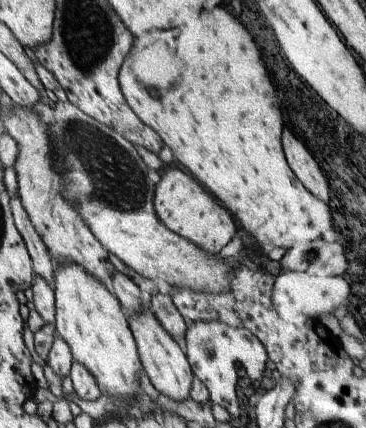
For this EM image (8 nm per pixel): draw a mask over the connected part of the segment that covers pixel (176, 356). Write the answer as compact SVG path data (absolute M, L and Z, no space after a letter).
M144 304L144 310L138 310L128 319L128 328L132 331L132 336L138 346L138 356L142 362L142 368L148 374L154 388L171 398L176 402L184 402L190 396L192 380L194 380L192 366L188 358L182 351L182 348L176 343L176 340L160 326L158 318L154 316L151 306Z

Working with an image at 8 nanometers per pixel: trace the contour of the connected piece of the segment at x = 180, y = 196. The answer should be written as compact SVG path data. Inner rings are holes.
M180 168L167 169L160 175L159 183L155 184L153 202L155 212L166 228L190 240L208 254L218 254L236 234L233 215L226 208L222 208L203 185Z

